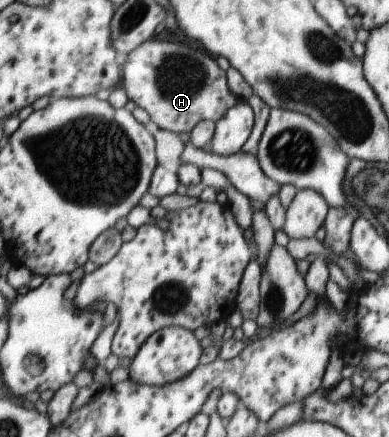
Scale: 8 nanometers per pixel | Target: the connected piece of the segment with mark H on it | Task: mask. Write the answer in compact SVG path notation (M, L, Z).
M149 39L129 54L123 66L123 87L129 100L146 110L150 121L161 129L191 134L204 120L222 120L239 101L229 85L227 73L203 49L181 41Z

